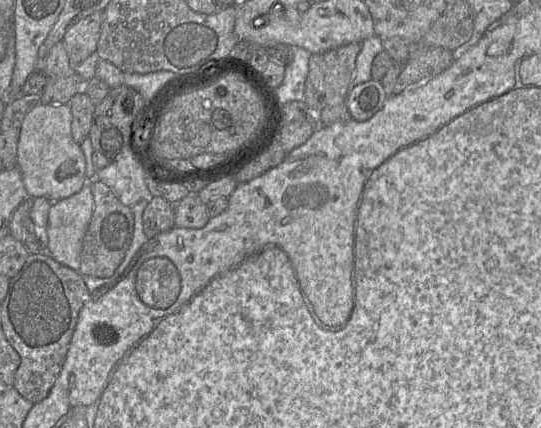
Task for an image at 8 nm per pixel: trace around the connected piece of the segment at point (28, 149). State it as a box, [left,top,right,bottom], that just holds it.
[17,104,86,201]

